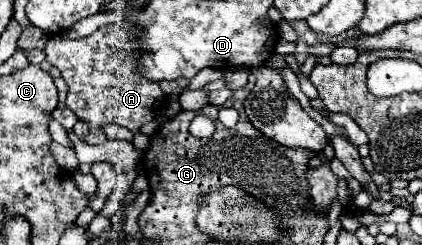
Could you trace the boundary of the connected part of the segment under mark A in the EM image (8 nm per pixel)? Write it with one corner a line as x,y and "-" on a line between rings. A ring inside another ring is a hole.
113,23
97,29
95,33
83,39
51,37
45,45
47,61
61,71
61,77
69,85
67,107
79,119
89,123
89,135
85,141
91,145
99,145
107,141
107,135
101,131
101,127
110,123
123,125
131,133
137,133
143,123
153,121
153,117
165,103
165,93
161,91
159,83
147,81
139,77
139,73
135,73
133,53
139,51
141,47
133,45
133,37
135,37
133,25
-
119,51
127,53
125,61
111,61
111,57
115,57
-
107,87
111,87
111,93
105,93

